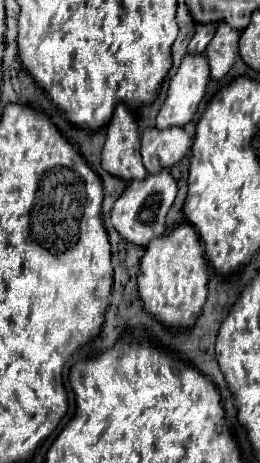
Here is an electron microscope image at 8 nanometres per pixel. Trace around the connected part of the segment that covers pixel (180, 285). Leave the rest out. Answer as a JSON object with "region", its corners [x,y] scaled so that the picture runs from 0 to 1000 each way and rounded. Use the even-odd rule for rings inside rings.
{"region":[[[727,479],[681,484],[642,510],[581,518],[542,557],[527,609],[558,670],[581,674],[612,695],[665,708],[735,708],[750,700],[781,674],[796,639],[796,562],[781,527]]]}

